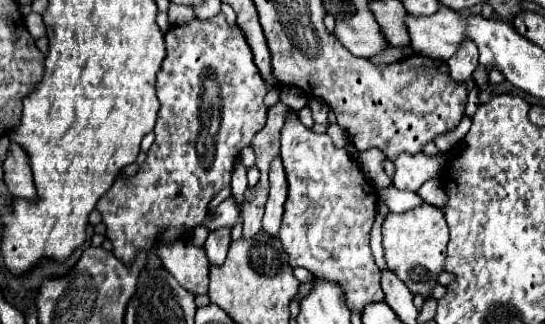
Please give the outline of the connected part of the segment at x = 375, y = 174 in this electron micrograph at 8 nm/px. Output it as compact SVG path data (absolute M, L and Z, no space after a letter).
M368 149L368 151L360 153L358 159L360 159L360 167L362 167L364 175L376 185L376 189L386 189L388 185L392 185L390 177L382 169L382 161L386 161L386 159L378 149Z

